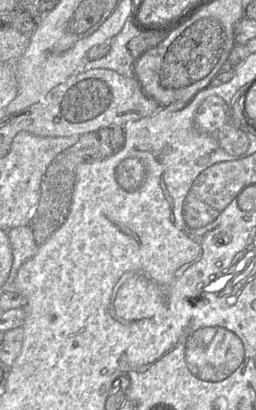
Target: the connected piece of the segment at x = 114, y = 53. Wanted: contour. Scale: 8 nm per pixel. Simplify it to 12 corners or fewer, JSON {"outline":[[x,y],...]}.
{"outline":[[127,19],[110,40],[108,54],[84,56],[77,73],[104,68],[131,77],[137,62],[127,44],[140,32]]}

